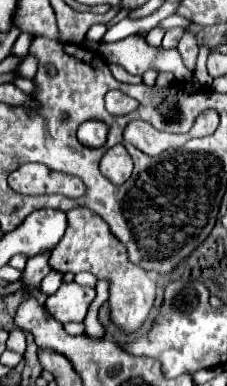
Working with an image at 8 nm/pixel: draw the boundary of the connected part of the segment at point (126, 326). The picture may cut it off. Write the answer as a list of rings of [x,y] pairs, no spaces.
[[[74,208],[66,212],[68,216],[68,230],[60,244],[50,252],[50,268],[56,272],[90,272],[98,280],[108,280],[108,306],[110,306],[110,320],[120,328],[122,334],[136,332],[144,320],[148,318],[152,304],[156,300],[156,282],[128,260],[126,248],[116,236],[110,232],[108,224],[96,216],[90,208]]]

